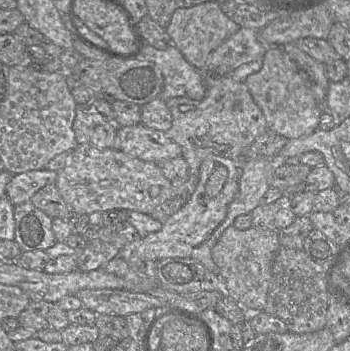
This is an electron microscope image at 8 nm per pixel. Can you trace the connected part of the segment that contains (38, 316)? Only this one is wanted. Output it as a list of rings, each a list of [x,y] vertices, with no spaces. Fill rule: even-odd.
[[[30,301],[17,319],[20,326],[37,331],[61,331],[70,324],[66,311],[60,309],[57,303],[46,301]]]

